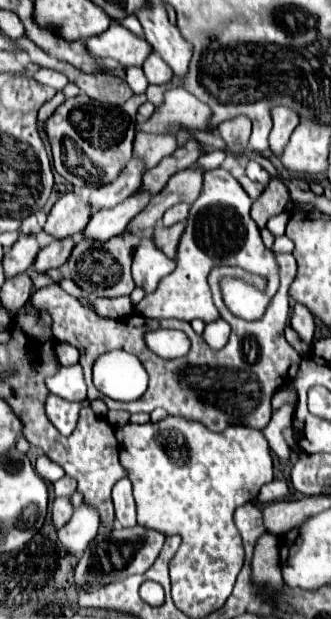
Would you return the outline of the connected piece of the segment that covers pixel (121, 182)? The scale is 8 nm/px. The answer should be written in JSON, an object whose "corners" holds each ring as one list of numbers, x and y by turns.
{"corners":[[132,157,132,161,126,165,126,169,120,173,120,177,104,187,98,187,90,193,88,197,88,205,90,211,100,211,100,209,110,209,116,207,120,201,128,199,142,183,142,175,144,175,144,163,136,157]]}

